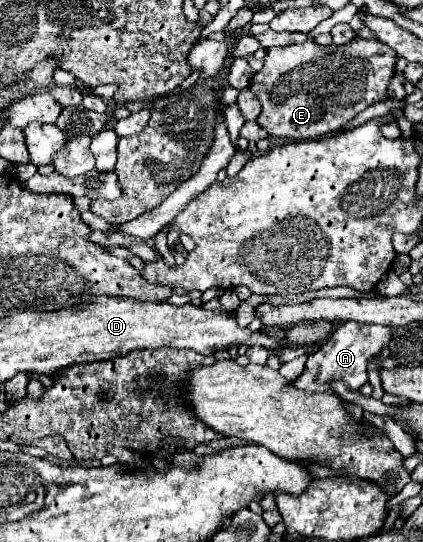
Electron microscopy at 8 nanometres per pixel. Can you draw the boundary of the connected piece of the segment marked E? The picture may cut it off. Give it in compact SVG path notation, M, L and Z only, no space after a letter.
M355 38L343 46L319 46L317 42L301 42L285 48L269 48L265 66L251 78L251 92L259 98L263 110L257 122L273 136L287 140L315 140L337 132L345 122L355 118L367 106L389 98L389 82L395 74L397 54L375 38Z

